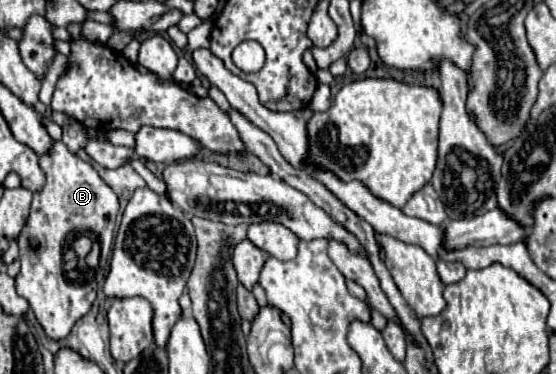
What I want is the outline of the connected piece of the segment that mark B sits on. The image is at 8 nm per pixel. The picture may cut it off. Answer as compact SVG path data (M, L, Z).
M58 140L52 146L52 154L40 158L40 166L46 172L46 184L40 192L34 192L30 218L20 232L20 264L22 270L16 276L16 290L24 296L34 312L36 320L44 328L46 336L54 342L64 340L72 326L88 314L96 300L96 280L92 274L86 284L74 284L64 272L64 244L70 232L92 232L102 246L102 258L108 258L114 242L114 226L118 214L118 196L98 176L92 164L80 160L76 154Z

